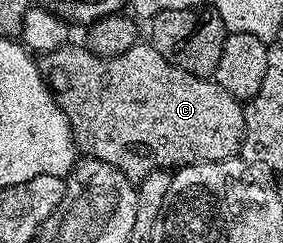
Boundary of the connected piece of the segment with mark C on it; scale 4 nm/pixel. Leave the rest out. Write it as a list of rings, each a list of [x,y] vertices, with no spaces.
[[[150,42],[135,43],[133,49],[125,49],[125,53],[108,59],[95,55],[83,45],[58,47],[56,51],[46,52],[38,65],[43,80],[69,121],[76,148],[84,156],[113,165],[132,181],[143,179],[154,171],[230,159],[243,146],[244,104],[221,89],[214,78],[194,75],[165,61]]]

